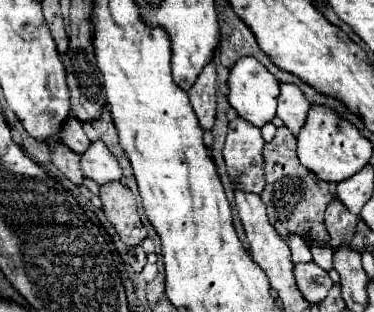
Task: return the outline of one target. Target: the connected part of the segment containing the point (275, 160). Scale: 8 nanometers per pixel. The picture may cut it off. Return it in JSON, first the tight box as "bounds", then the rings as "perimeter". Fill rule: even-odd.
{"bounds":[260,126,334,246],"perimeter":[[[280,126],[274,140],[264,146],[264,176],[266,188],[260,196],[268,206],[268,218],[280,232],[280,236],[286,238],[288,234],[298,234],[302,238],[308,238],[310,246],[326,244],[330,240],[330,234],[324,226],[324,210],[334,198],[332,186],[318,180],[314,172],[300,164],[296,156],[296,136],[286,126]]]}

